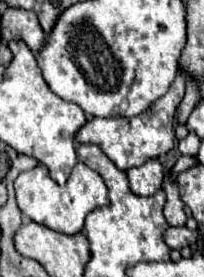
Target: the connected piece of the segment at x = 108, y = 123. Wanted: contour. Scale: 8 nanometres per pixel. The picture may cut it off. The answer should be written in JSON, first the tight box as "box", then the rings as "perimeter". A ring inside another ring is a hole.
{"box":[76,75,184,171],"perimeter":[[[178,75],[174,79],[174,83],[170,85],[170,89],[166,91],[166,95],[162,95],[158,101],[154,101],[144,113],[136,115],[136,117],[114,117],[114,119],[88,119],[80,131],[76,133],[76,141],[78,143],[94,143],[98,145],[114,163],[118,169],[128,171],[130,167],[142,165],[148,159],[160,157],[164,153],[168,153],[174,147],[174,117],[178,111],[178,105],[184,97],[184,77]]]}

